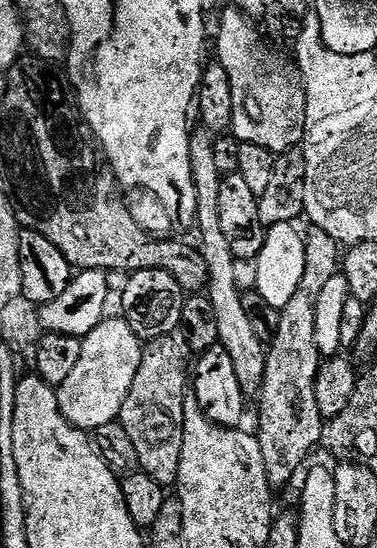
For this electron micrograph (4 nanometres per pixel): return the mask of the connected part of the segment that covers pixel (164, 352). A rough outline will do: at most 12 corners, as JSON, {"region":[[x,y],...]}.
{"region":[[172,336],[144,342],[123,399],[140,472],[176,486],[187,365]]}

